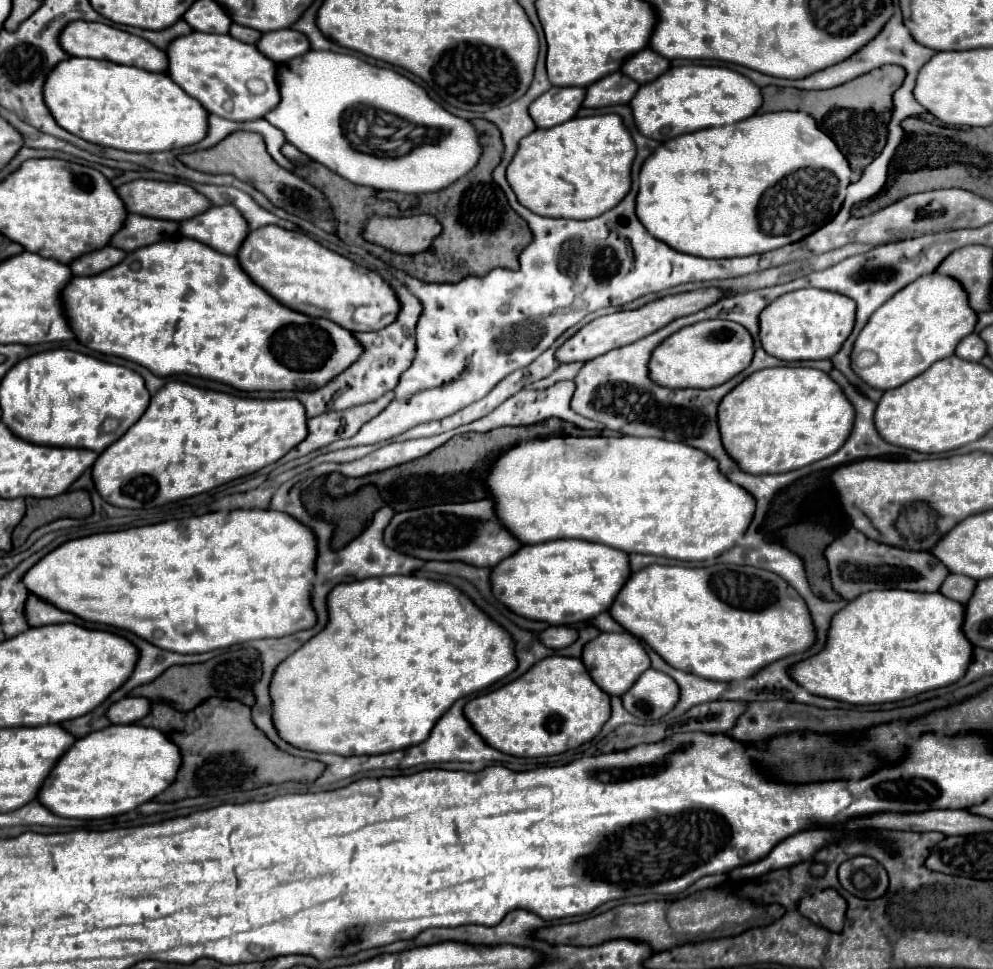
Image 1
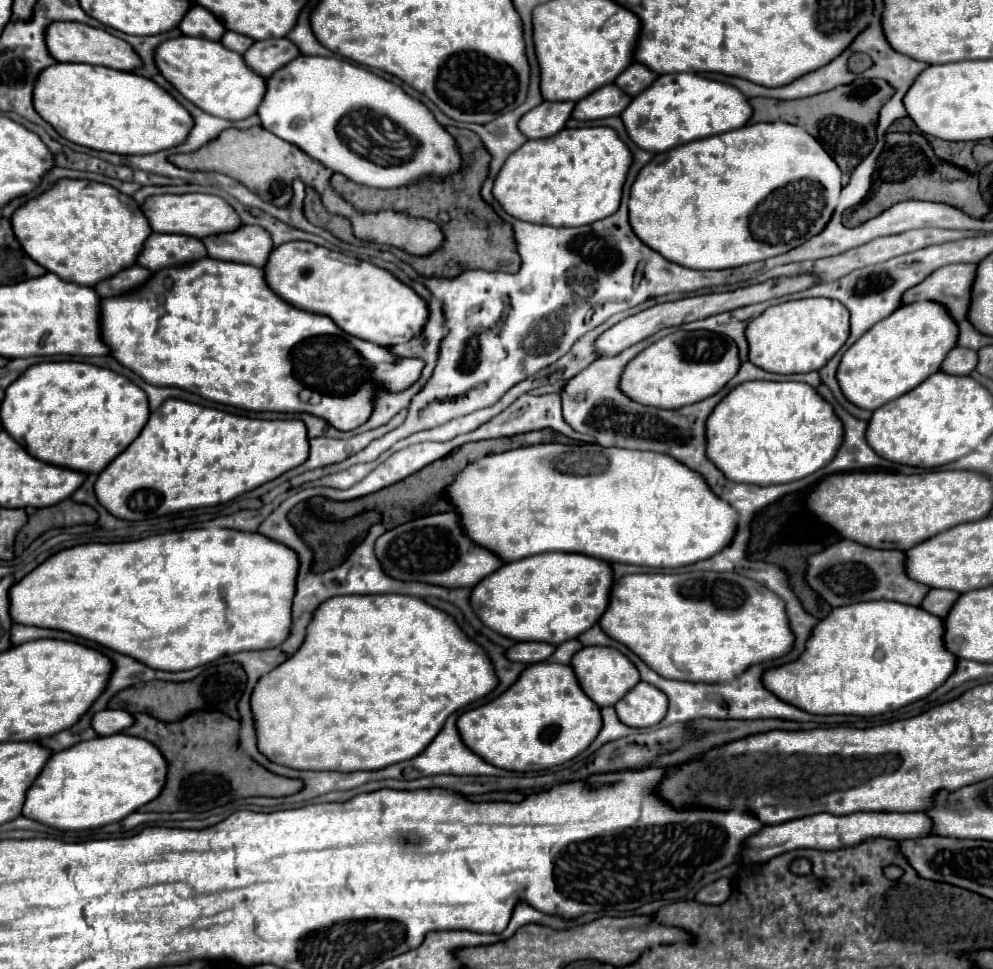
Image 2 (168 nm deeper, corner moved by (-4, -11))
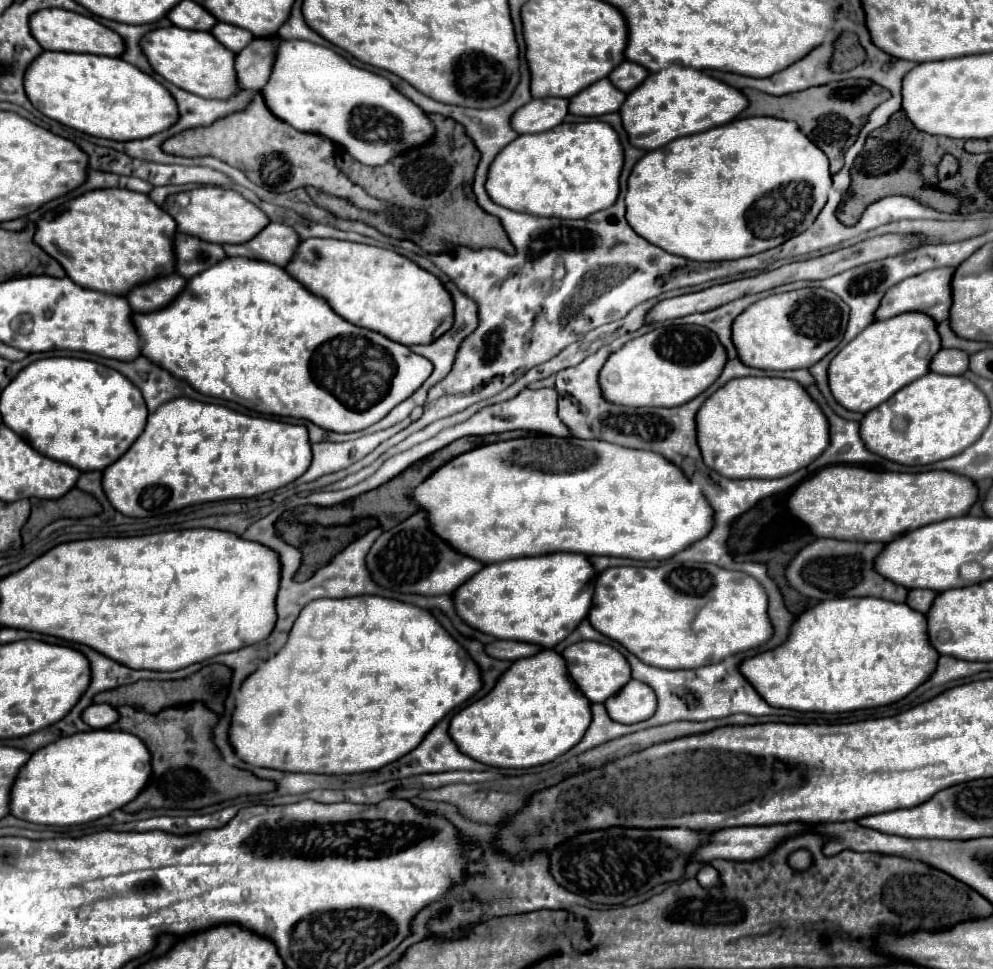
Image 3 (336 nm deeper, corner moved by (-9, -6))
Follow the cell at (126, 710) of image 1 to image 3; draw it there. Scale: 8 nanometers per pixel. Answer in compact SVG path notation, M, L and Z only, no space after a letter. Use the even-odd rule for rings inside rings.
M90 705L82 711L82 721L92 729L106 729L118 719L118 711L112 705Z

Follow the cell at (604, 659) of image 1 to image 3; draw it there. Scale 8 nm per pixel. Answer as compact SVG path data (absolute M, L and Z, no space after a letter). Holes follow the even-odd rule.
M578 641L574 645L568 645L562 651L562 657L576 687L580 687L584 697L590 699L592 703L604 703L608 697L612 697L616 691L620 691L620 687L624 687L630 681L628 661L612 645L598 641Z

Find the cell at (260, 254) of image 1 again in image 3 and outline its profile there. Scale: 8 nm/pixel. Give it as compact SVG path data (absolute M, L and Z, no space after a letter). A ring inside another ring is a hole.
M306 239L298 253L288 263L286 271L298 279L308 291L328 301L328 305L346 321L364 329L382 333L384 337L402 345L428 345L452 327L452 295L436 275L422 269L408 257L382 247L338 241L338 239Z

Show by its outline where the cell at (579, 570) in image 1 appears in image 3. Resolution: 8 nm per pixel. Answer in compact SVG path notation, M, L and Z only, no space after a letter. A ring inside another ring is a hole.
M550 553L490 563L452 593L458 617L496 639L514 639L552 649L568 637L592 605L596 573L580 553Z

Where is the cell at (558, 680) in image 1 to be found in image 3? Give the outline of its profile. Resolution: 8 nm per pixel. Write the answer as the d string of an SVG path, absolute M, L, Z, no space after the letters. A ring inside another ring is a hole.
M542 649L532 657L514 661L500 675L500 679L496 681L496 685L488 695L458 711L450 721L450 737L464 755L470 755L472 759L484 765L506 769L528 769L550 763L556 757L564 755L568 749L572 749L584 737L590 721L592 721L590 701L584 699L580 689L572 683L564 665L564 657L552 649Z

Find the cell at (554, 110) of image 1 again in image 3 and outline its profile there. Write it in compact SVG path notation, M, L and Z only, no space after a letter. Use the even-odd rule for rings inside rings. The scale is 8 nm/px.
M560 97L532 99L512 115L512 129L516 133L542 133L562 123L568 113L568 101Z

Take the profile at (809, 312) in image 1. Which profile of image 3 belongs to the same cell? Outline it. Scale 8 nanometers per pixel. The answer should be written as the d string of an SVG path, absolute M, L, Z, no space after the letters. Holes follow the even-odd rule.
M798 289L768 295L736 317L732 341L744 365L766 371L788 371L812 367L830 353L844 337L848 325L848 305L826 289Z

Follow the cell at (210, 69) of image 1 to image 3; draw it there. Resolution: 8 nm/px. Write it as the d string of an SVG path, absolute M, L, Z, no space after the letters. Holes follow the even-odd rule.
M178 27L152 29L140 39L140 47L160 77L174 83L184 91L192 91L204 99L228 99L238 91L236 87L236 71L234 71L234 53L226 51L210 33L188 31Z

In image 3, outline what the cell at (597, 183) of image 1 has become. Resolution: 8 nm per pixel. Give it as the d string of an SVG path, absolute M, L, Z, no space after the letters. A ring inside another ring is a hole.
M602 121L588 123L560 123L546 133L536 135L518 135L496 159L490 163L486 189L494 203L532 213L540 217L560 217L560 219L586 219L588 215L608 209L618 193L618 177L624 165L624 151L618 139L618 133Z

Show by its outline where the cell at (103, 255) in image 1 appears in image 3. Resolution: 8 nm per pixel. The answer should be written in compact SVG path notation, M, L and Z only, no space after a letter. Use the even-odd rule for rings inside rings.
M170 275L170 277L160 277L154 279L150 283L144 283L136 289L132 289L128 293L128 303L136 313L146 313L146 311L156 311L168 303L172 303L172 299L176 299L176 295L180 295L180 291L186 287L186 279L182 275Z

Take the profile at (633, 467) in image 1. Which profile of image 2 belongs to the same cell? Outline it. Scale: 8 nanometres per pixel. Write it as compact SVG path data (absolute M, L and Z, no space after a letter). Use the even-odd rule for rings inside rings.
M537 444L527 448L509 450L503 454L489 454L475 464L469 464L459 472L459 476L451 482L447 488L449 500L455 504L457 514L461 516L463 528L475 544L485 546L487 550L497 552L503 560L519 560L533 554L543 552L579 552L587 556L595 556L607 562L623 562L623 564L637 564L637 566L649 566L649 568L681 568L691 566L699 560L709 560L709 556L715 556L715 552L721 552L731 542L731 536L735 536L735 510L731 504L723 504L715 492L711 492L711 486L699 476L699 472L687 468L685 464L679 464L673 456L665 456L659 452L641 452L641 450L625 450L625 448L603 448L599 444L579 444L579 446L567 446L567 444Z

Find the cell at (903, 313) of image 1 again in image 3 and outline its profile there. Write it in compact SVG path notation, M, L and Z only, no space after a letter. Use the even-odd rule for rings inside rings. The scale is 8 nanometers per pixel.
M920 313L896 315L896 319L870 323L828 365L828 385L834 399L848 411L868 413L890 399L904 385L928 373L930 359L940 351L936 323Z

